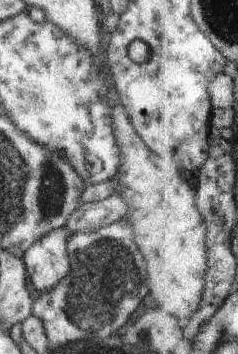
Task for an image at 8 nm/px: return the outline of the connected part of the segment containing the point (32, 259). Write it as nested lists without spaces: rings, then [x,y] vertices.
[[[66,226],[55,229],[36,241],[23,256],[25,269],[38,292],[46,293],[53,289],[72,268],[67,253],[67,240],[70,232]]]

